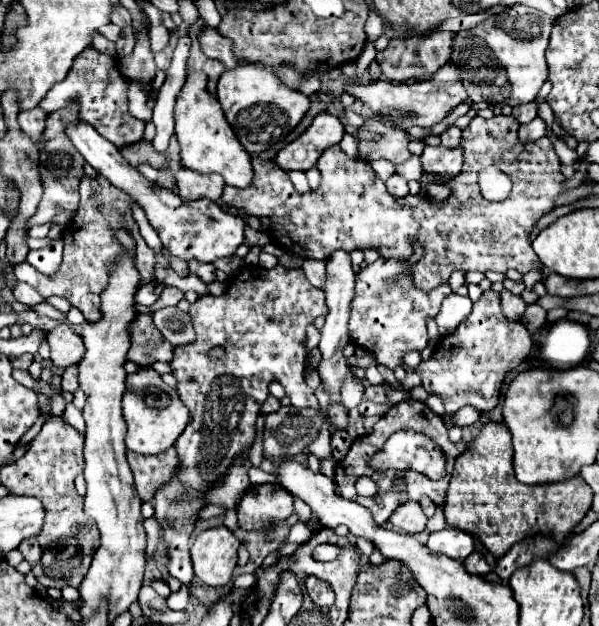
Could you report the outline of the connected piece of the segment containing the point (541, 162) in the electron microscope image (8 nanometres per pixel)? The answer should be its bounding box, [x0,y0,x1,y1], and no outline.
[221,115,563,291]

